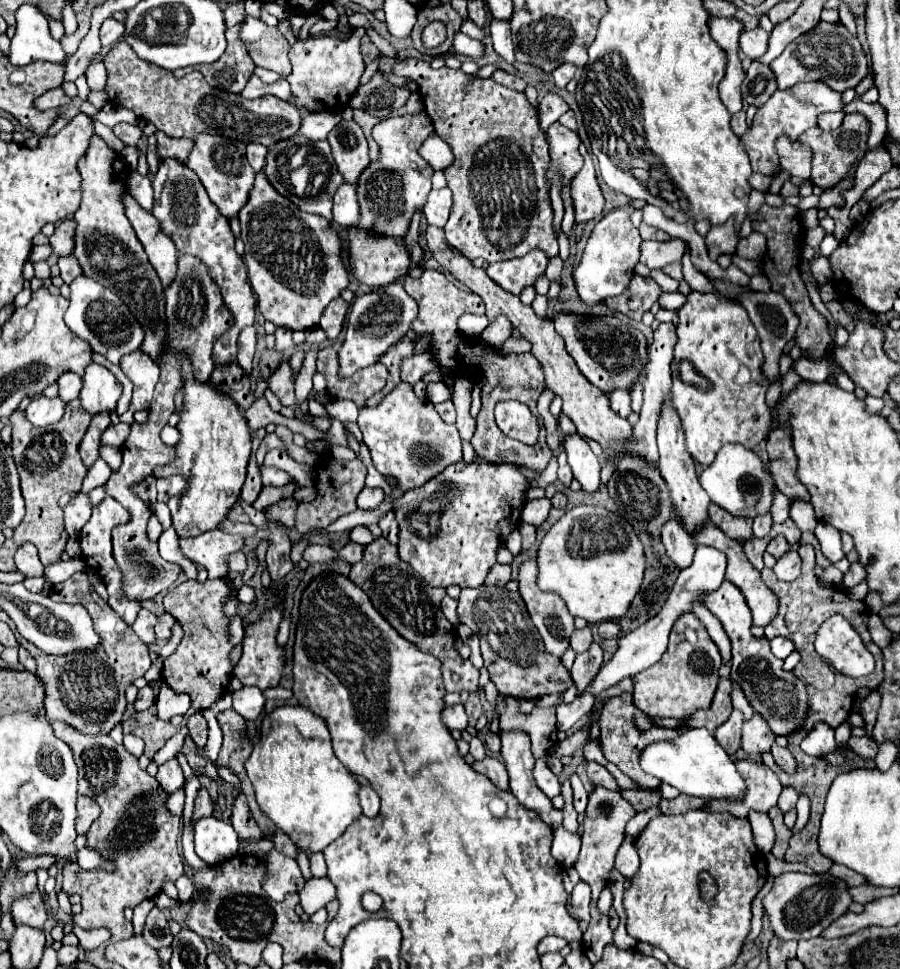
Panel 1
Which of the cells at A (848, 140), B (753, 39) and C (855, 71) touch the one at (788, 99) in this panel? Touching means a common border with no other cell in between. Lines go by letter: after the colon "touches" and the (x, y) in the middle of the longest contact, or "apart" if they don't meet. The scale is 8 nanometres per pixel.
A: touches (806, 130)
B: apart
C: touches (812, 80)

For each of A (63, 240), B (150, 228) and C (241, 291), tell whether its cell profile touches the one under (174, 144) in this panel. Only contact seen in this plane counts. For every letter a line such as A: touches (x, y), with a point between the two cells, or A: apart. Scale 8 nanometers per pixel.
A: apart
B: apart
C: touches (173, 158)

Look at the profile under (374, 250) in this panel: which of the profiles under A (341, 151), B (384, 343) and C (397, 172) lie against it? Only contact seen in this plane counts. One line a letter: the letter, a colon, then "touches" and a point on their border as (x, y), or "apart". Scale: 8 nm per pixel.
A: apart
B: touches (386, 284)
C: touches (379, 234)

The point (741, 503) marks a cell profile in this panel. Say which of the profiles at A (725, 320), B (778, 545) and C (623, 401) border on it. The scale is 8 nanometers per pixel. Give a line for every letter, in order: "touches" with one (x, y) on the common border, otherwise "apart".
A: touches (727, 443)
B: apart
C: apart

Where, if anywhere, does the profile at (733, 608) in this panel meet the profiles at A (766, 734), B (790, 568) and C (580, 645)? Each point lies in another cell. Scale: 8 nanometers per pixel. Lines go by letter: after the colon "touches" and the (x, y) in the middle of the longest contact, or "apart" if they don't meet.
A: touches (765, 721)
B: apart
C: apart

